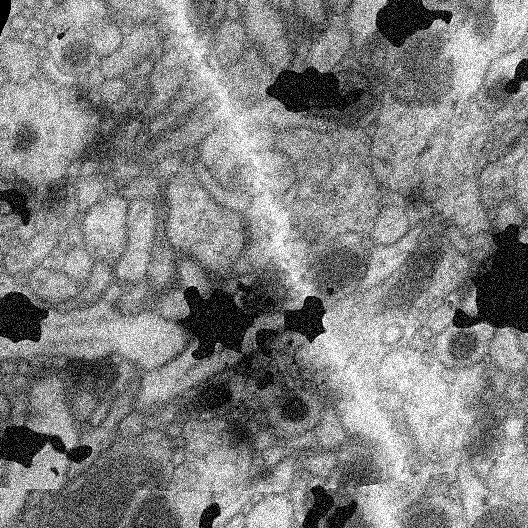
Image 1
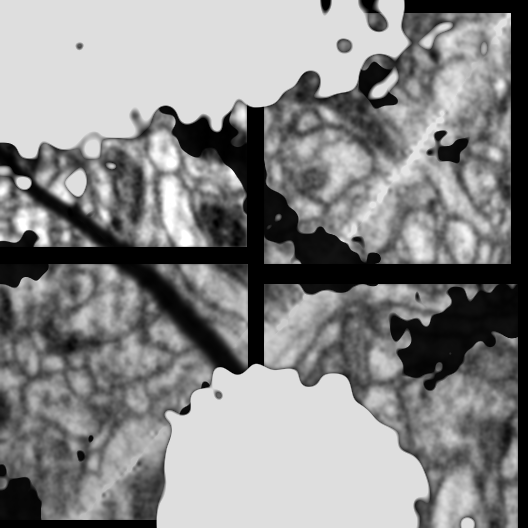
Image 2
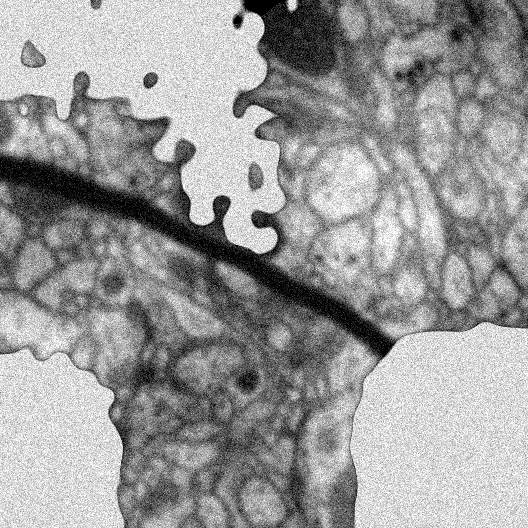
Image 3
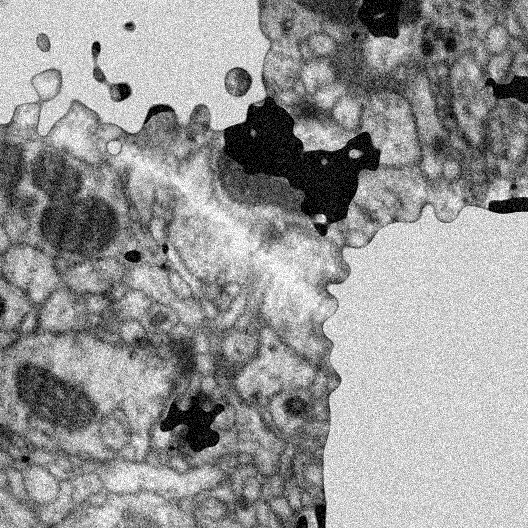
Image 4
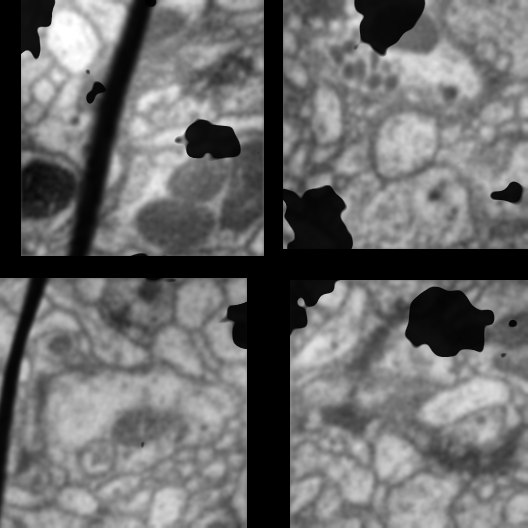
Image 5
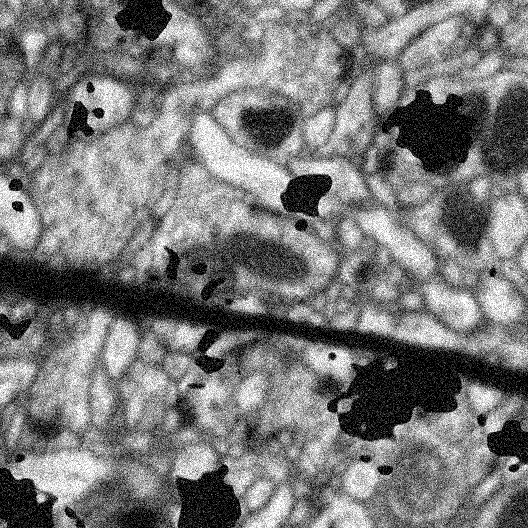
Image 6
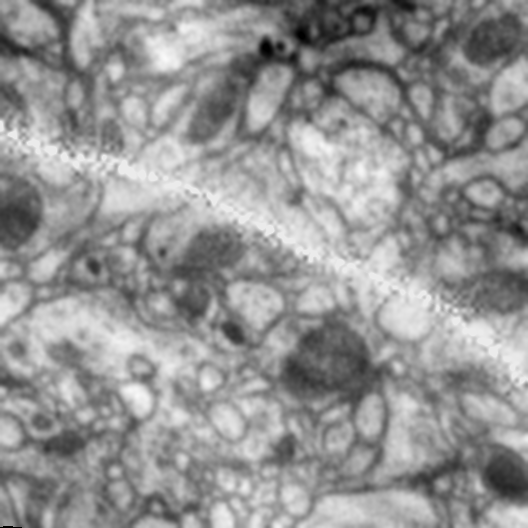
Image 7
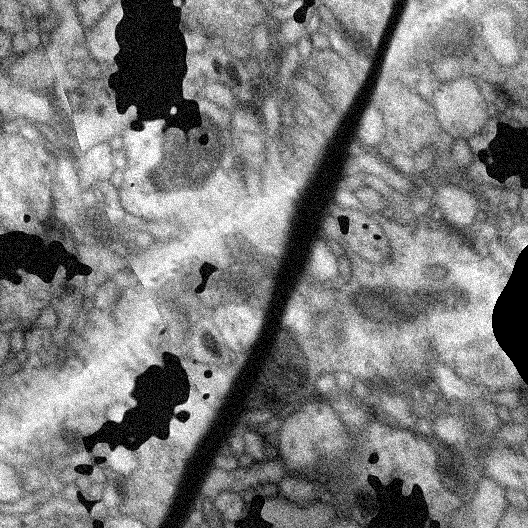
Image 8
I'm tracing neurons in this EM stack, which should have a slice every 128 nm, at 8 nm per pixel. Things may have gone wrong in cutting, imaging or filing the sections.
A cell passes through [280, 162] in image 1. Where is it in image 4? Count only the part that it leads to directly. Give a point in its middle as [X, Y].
[389, 136]

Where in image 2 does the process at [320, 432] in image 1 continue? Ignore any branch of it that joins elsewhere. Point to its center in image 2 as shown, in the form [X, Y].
[157, 385]

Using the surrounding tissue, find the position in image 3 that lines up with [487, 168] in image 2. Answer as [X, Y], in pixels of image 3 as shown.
[475, 200]

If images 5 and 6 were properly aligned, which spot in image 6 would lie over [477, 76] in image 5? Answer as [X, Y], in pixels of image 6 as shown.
[171, 29]

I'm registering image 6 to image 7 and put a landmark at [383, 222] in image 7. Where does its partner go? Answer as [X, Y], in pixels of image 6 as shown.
[71, 259]

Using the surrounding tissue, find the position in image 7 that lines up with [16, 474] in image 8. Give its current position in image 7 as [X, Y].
[34, 423]

